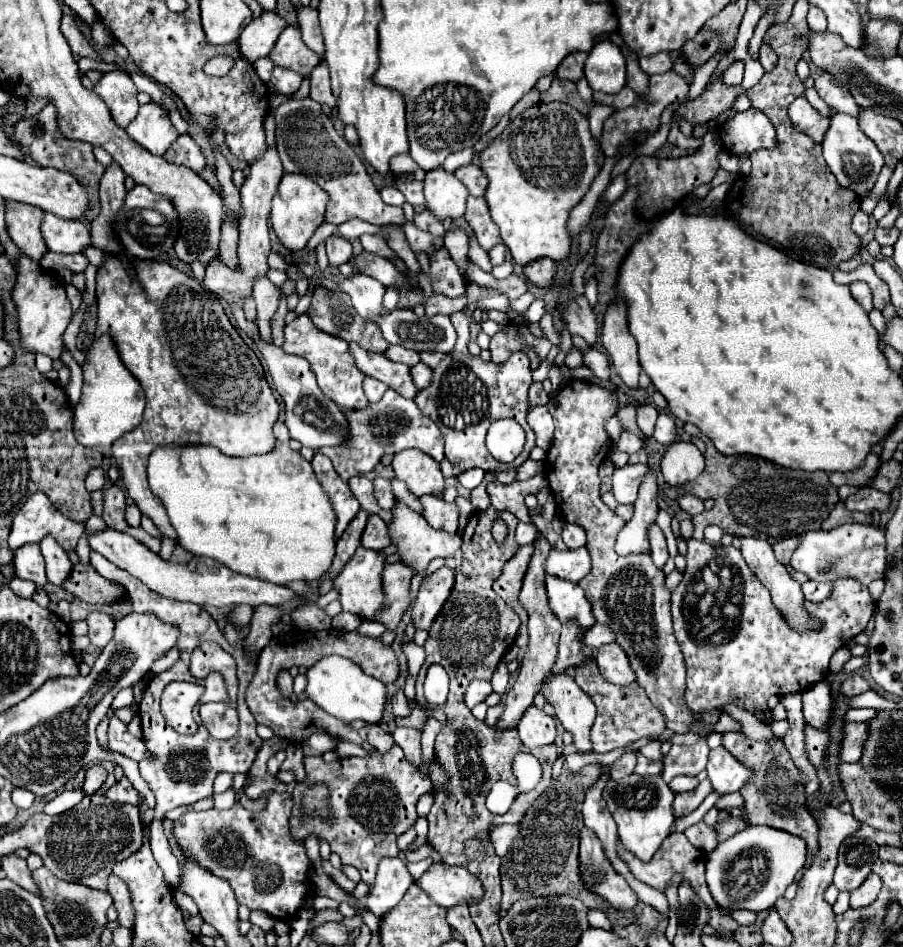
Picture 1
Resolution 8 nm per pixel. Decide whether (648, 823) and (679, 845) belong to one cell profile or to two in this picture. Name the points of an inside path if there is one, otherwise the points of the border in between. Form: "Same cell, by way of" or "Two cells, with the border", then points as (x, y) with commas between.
Two cells, with the border (651, 859), (657, 853), (657, 850), (659, 850), (661, 844), (672, 834), (673, 830)

